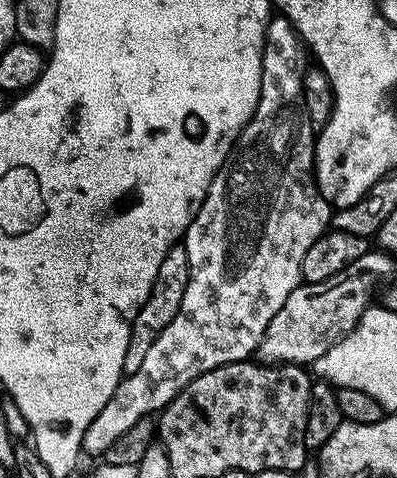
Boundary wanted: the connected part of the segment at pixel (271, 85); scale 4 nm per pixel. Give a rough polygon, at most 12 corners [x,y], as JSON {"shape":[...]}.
{"shape":[[267,22],[259,104],[185,246],[181,309],[85,429],[250,360],[333,223],[300,110],[305,51]]}

